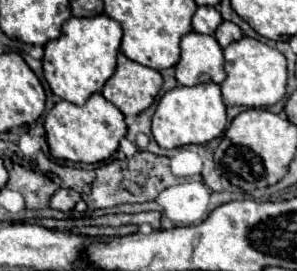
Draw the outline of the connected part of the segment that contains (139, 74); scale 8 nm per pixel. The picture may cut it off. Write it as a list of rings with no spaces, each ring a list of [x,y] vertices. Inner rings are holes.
[[[119,53],[117,69],[111,75],[111,79],[105,83],[101,93],[123,115],[139,115],[155,101],[161,83],[163,79],[159,71],[139,65],[127,59],[123,53]]]

